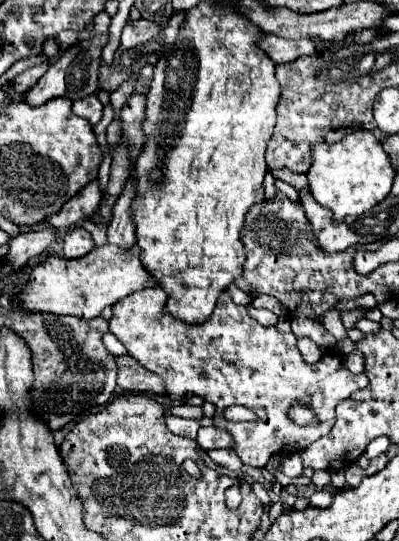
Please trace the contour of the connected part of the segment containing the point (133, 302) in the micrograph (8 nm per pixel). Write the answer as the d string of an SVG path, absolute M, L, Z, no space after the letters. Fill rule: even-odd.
M158 286L158 288L146 288L146 290L140 290L140 292L136 292L136 294L130 294L128 298L124 298L124 300L120 300L116 306L112 306L114 308L114 316L112 316L112 320L110 320L110 332L128 348L128 352L146 368L146 370L150 370L150 372L154 372L154 374L158 374L160 378L162 378L162 382L164 382L164 374L176 374L176 380L172 380L172 376L170 376L170 382L168 382L168 396L176 396L178 398L178 392L174 394L174 384L178 386L178 384L184 384L184 388L188 386L188 390L194 394L194 396L200 396L202 400L206 400L206 402L212 402L214 406L216 406L216 414L212 416L212 420L214 420L214 426L218 426L218 428L222 428L222 430L226 430L226 432L230 432L232 434L232 438L234 438L234 452L240 456L240 460L244 462L244 464L250 464L250 466L256 466L256 468L262 468L262 466L266 466L266 462L270 460L270 456L274 456L274 454L278 454L278 456L290 456L290 454L296 454L296 452L300 452L300 450L304 450L306 446L310 446L312 442L316 442L318 438L322 438L322 436L326 436L326 434L330 434L330 430L332 430L332 426L334 426L334 422L336 422L336 414L334 414L334 410L336 410L336 406L342 402L342 400L346 400L354 390L360 390L360 388L364 388L364 386L368 386L368 376L366 374L362 374L362 376L354 376L352 372L348 372L346 368L344 368L344 362L342 362L342 356L340 354L336 354L336 352L326 352L316 364L306 364L304 360L302 360L302 356L300 356L300 352L298 352L298 348L296 348L296 336L292 334L292 332L288 332L288 334L284 334L284 332L278 332L276 330L276 326L262 326L262 324L258 324L250 314L248 314L248 310L246 310L246 306L238 306L238 304L234 304L232 302L232 298L230 298L230 294L224 290L222 294L220 294L220 298L218 298L218 302L216 302L216 308L214 308L214 312L210 314L210 318L206 318L202 324L186 324L186 322L182 322L182 320L178 320L178 318L174 318L172 314L168 314L164 308L166 308L166 300L168 300L168 294ZM178 374L184 374L184 378L180 380L178 378ZM294 402L304 402L304 404L310 404L310 408L314 408L314 412L316 412L316 416L318 416L318 424L314 424L314 426L296 426L296 424L292 424L290 420L288 420L288 408L294 404ZM232 404L242 404L242 406L246 406L246 408L252 408L256 414L258 414L258 420L256 422L228 422L228 420L224 420L222 418L222 412L224 412L224 408L228 408L228 406L232 406Z

